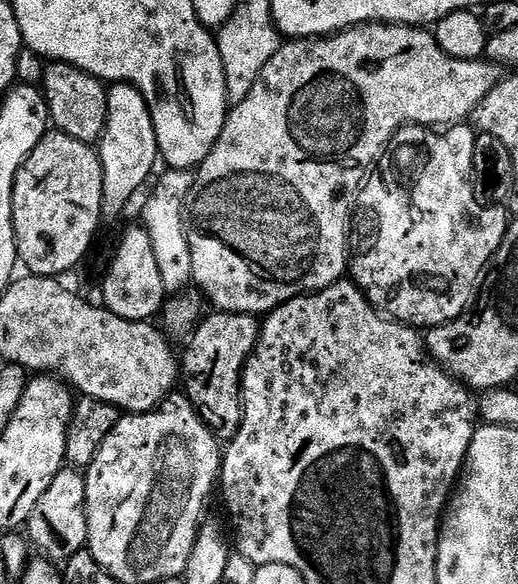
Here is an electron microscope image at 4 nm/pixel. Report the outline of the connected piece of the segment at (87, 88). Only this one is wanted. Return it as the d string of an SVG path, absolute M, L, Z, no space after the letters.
M51 62L46 66L48 68L43 72L41 91L47 98L50 123L58 131L77 138L82 144L98 145L107 125L108 85L71 64Z

